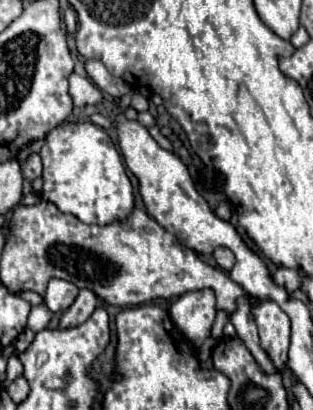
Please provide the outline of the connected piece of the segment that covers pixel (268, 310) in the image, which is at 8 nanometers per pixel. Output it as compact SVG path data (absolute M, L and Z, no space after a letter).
M267 299L259 305L259 309L255 309L255 321L259 327L261 349L271 359L273 367L281 373L287 367L289 317L275 301Z

